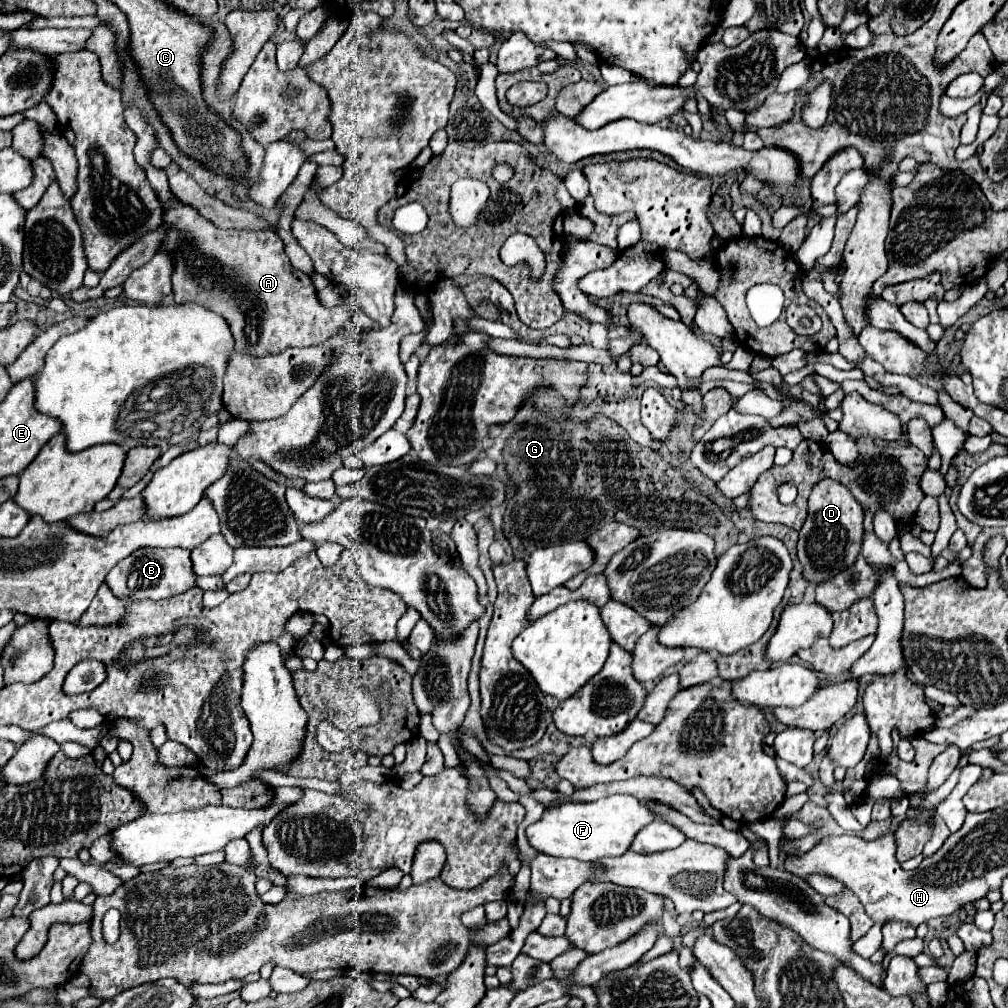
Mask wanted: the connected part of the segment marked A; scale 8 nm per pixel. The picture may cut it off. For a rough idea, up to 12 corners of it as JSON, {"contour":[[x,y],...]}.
{"contour":[[125,123],[165,203],[175,303],[221,315],[257,357],[353,327],[273,231],[223,231],[169,193],[155,129]]}

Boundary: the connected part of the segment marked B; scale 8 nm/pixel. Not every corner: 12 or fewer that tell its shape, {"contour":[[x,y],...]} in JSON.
{"contour":[[139,549],[107,573],[123,601],[197,587],[185,549]]}

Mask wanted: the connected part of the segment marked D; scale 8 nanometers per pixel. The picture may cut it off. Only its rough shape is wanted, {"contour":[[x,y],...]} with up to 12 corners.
{"contour":[[819,481],[797,555],[811,583],[861,553],[863,509],[851,491]]}

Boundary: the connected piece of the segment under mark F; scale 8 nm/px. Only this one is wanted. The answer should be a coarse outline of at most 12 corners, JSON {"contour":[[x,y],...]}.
{"contour":[[635,797],[563,803],[527,827],[543,855],[623,855],[653,813]]}

